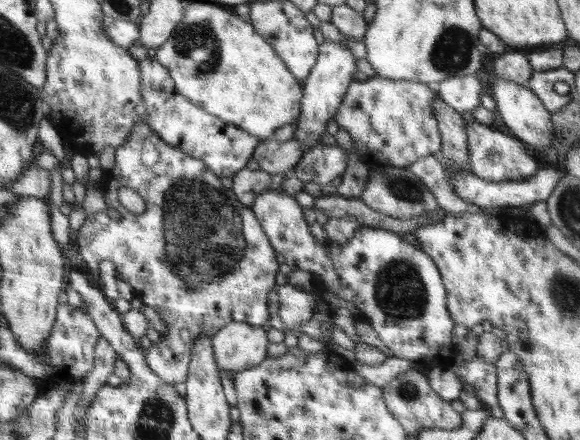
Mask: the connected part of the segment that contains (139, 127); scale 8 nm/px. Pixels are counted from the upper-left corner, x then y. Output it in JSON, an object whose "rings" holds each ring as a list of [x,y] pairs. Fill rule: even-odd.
{"rings":[[[137,121],[125,143],[116,148],[115,166],[105,171],[105,180],[106,210],[85,219],[77,232],[78,252],[86,263],[90,278],[101,279],[99,262],[112,261],[116,278],[134,288],[136,304],[151,306],[159,314],[163,324],[167,324],[167,334],[161,335],[159,341],[153,342],[152,348],[145,351],[147,365],[164,382],[185,383],[190,350],[197,338],[212,338],[215,332],[219,332],[231,320],[261,327],[271,318],[267,310],[267,296],[277,286],[275,275],[279,272],[275,249],[251,207],[239,202],[232,188],[226,188],[220,177],[211,172],[202,160],[186,155],[161,140],[146,121]],[[119,188],[136,190],[145,201],[146,211],[137,214],[123,207],[117,197]],[[177,274],[187,288],[183,290],[185,294],[177,294],[177,302],[185,306],[185,310],[177,312],[185,312],[185,318],[163,314],[163,290],[177,290]]]}

